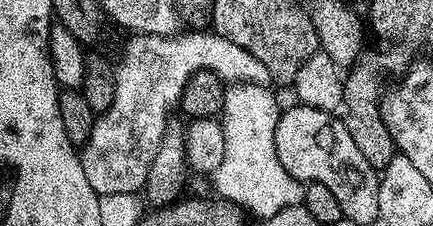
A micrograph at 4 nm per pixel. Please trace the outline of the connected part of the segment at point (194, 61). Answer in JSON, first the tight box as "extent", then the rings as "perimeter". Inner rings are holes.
{"extent":[79,31,269,195],"perimeter":[[[188,31],[185,37],[159,37],[138,33],[129,36],[124,58],[115,66],[114,103],[97,116],[90,139],[79,150],[82,171],[97,195],[139,194],[148,181],[150,163],[186,83],[200,69],[217,73],[225,83],[267,86],[269,73],[249,51],[213,31]],[[173,109],[173,113],[172,113]]]}

